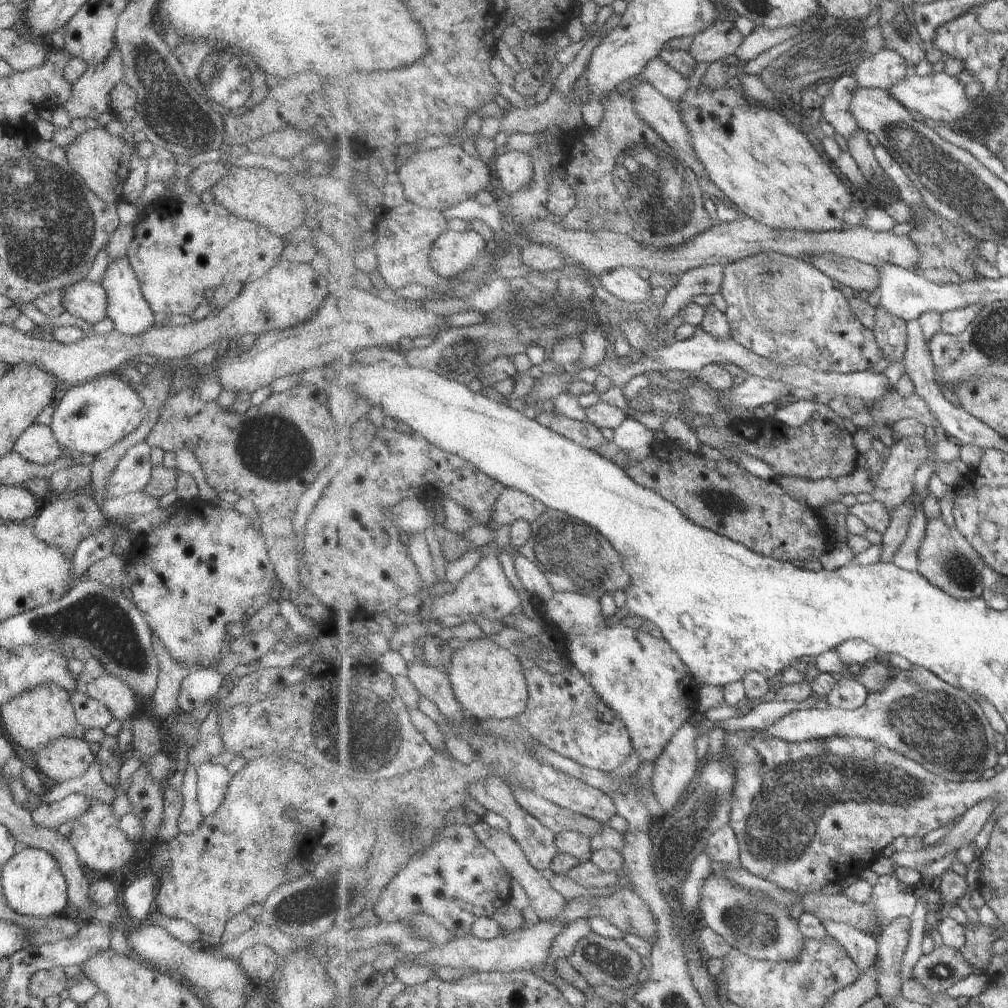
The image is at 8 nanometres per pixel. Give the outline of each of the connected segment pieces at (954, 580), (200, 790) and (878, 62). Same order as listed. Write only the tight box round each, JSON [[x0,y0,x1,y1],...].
[[920,518,987,599],[191,762,233,817],[855,49,914,92]]

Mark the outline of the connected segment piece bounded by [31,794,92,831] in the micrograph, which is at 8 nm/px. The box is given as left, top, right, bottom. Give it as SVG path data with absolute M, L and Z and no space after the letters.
M71 794L59 801L40 805L31 815L39 827L56 831L62 823L73 821L81 815L90 806L91 800L83 794Z

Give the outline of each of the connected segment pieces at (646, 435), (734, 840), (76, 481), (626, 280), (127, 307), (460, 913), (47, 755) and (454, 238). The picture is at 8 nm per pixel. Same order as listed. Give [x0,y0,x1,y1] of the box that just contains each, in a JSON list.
[[614,419,658,462],[707,824,741,863],[49,464,91,496],[602,267,652,304],[101,255,156,335],[371,824,515,936],[36,738,96,783],[431,229,488,280]]

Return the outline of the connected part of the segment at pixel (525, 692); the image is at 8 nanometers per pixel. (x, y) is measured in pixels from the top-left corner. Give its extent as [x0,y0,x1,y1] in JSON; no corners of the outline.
[451,637,530,720]

